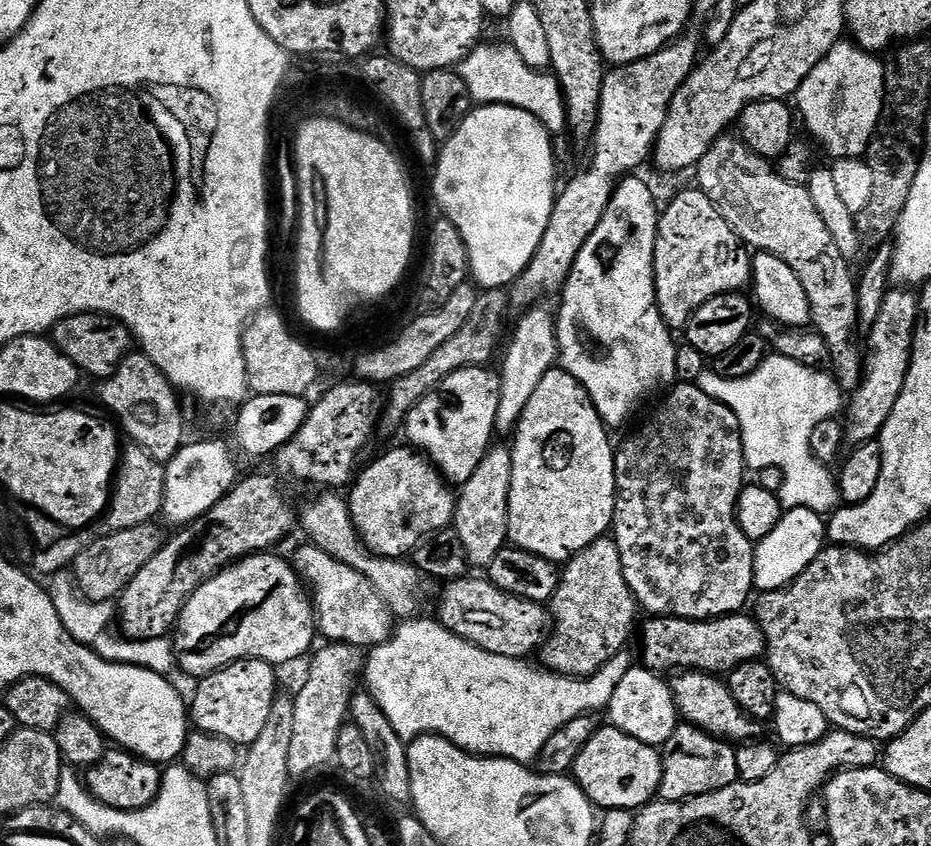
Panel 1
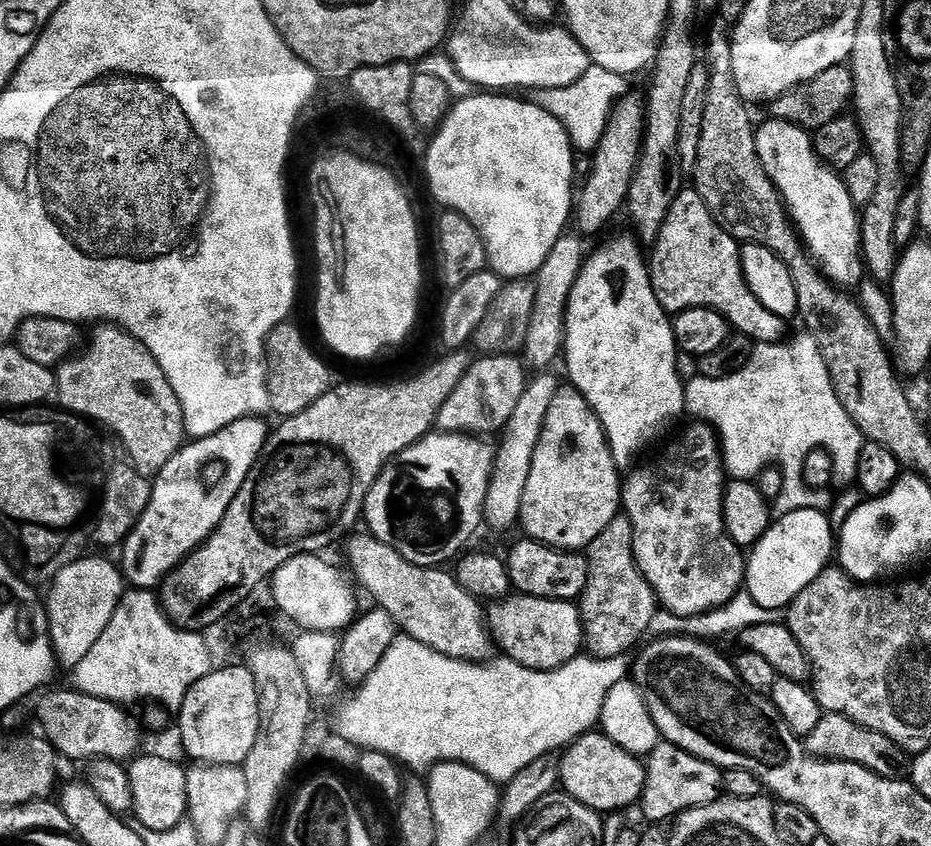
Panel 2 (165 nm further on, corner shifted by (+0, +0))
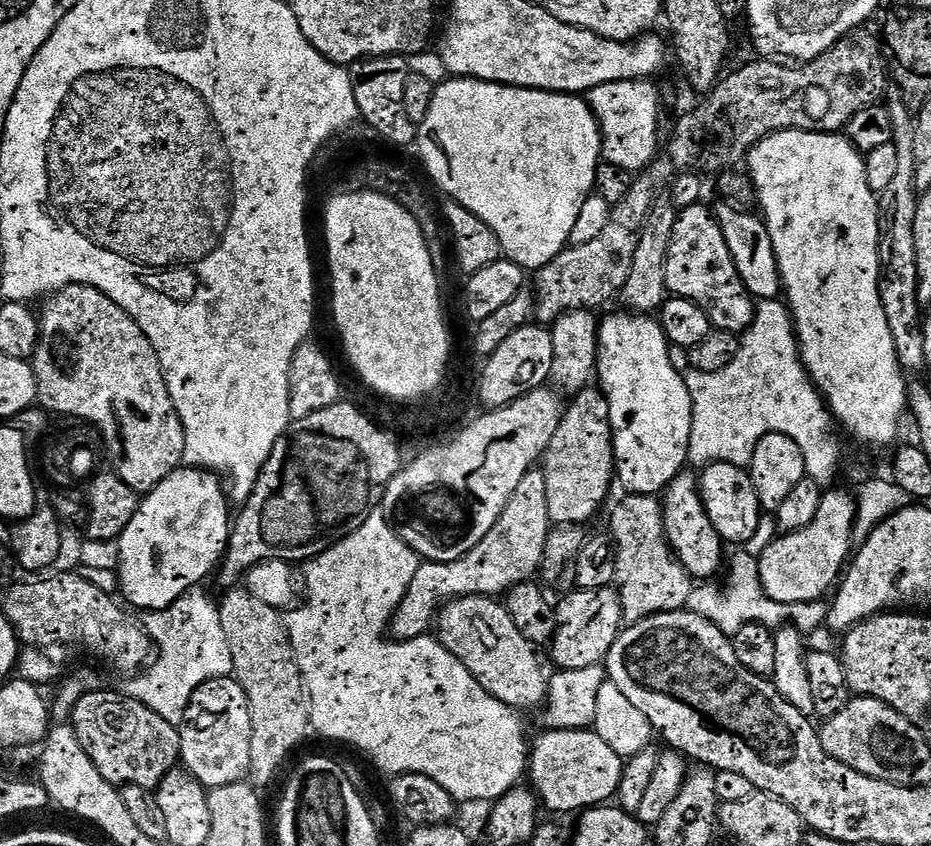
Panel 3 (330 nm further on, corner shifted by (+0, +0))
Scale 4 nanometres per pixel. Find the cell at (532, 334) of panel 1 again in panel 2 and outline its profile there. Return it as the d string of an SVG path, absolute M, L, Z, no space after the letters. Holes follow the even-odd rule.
M572 230L565 231L564 235L558 238L558 242L554 242L554 250L550 250L550 254L546 258L544 265L540 267L538 273L538 281L536 287L536 310L532 316L532 325L528 331L528 339L526 341L526 349L528 348L527 359L544 370L548 363L555 358L556 355L561 355L562 349L566 344L566 313L568 311L568 299L572 297L572 288L576 285L577 278L580 277L580 271L584 268L586 259L586 251L584 252L584 240L580 236L575 236Z

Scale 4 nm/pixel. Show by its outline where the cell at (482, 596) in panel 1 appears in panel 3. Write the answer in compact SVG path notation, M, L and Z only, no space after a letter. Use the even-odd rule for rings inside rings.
M611 587L596 591L573 590L561 604L555 605L556 632L550 649L552 660L560 670L582 670L586 666L603 665L608 652L622 631L620 597Z

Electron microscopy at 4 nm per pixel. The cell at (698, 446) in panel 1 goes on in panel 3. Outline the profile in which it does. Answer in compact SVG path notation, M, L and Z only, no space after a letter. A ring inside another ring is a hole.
M685 470L679 472L671 480L662 496L662 511L668 546L672 549L676 559L680 561L680 565L687 570L693 581L711 581L713 579L711 576L720 567L725 567L724 548L726 549L726 544L721 540L718 530L714 530L714 526L706 514L706 506L700 497L700 482L697 473Z

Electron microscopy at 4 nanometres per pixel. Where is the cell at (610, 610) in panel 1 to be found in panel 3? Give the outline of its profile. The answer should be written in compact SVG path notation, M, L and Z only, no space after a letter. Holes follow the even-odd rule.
M631 494L623 498L625 500L612 512L610 537L616 564L614 584L618 589L623 619L639 622L660 612L681 611L692 594L694 581L668 546L661 501L656 496Z

